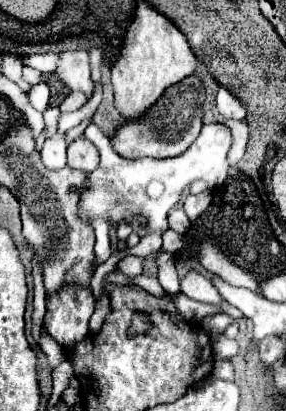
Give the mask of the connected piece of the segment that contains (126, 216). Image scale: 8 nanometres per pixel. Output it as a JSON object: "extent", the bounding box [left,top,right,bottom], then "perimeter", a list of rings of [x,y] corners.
{"extent":[79,123,231,263],"perimeter":[[[89,123],[83,135],[97,145],[101,153],[99,167],[87,175],[83,189],[79,191],[79,215],[89,221],[95,231],[95,255],[99,263],[105,263],[111,257],[109,231],[119,223],[129,223],[139,237],[145,237],[155,231],[169,229],[169,211],[179,203],[183,191],[193,181],[205,181],[209,189],[215,189],[227,179],[227,151],[231,147],[231,131],[223,123],[203,125],[199,137],[193,145],[179,157],[173,159],[125,159],[117,155],[107,139],[107,135],[95,125]]]}

